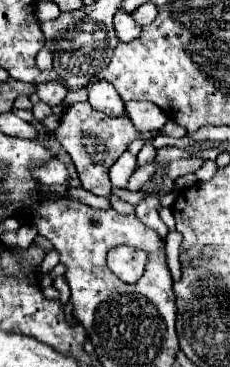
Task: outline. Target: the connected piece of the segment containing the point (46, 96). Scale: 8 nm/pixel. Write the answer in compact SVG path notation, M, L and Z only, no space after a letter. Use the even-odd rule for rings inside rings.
M48 82L48 84L38 84L38 92L42 102L46 102L48 106L56 106L56 104L62 104L64 96L68 94L66 88L58 82Z

